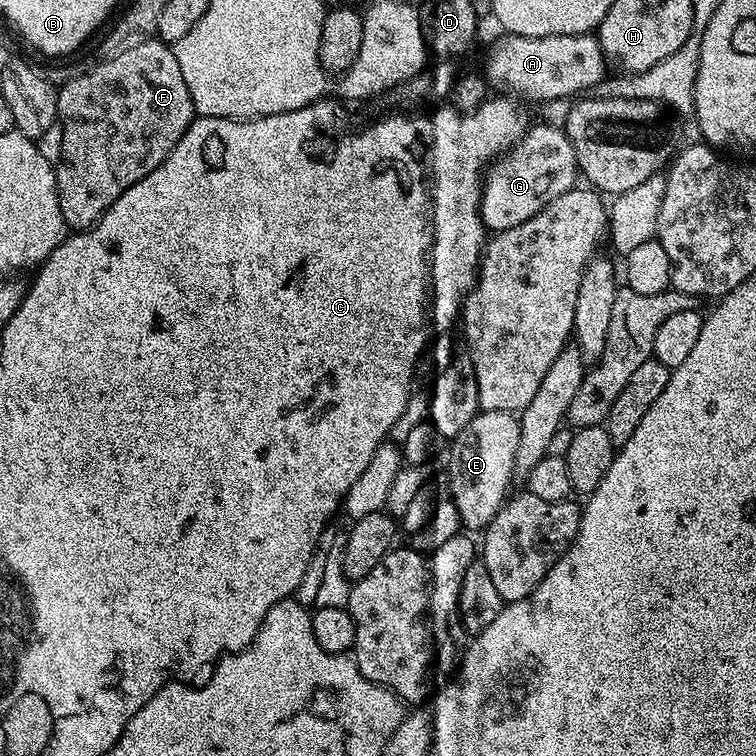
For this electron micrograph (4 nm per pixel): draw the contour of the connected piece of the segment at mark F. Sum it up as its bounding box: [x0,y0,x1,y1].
[54,40,196,230]

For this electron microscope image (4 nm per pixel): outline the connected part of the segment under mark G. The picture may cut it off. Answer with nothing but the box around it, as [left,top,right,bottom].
[480,123,578,234]

